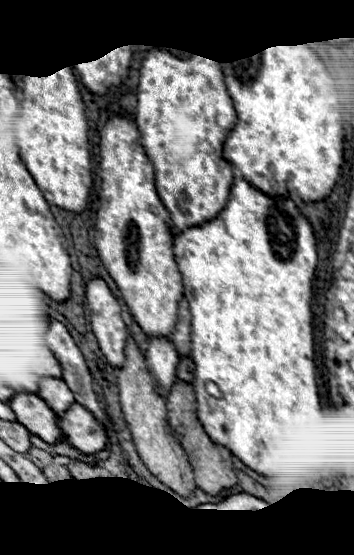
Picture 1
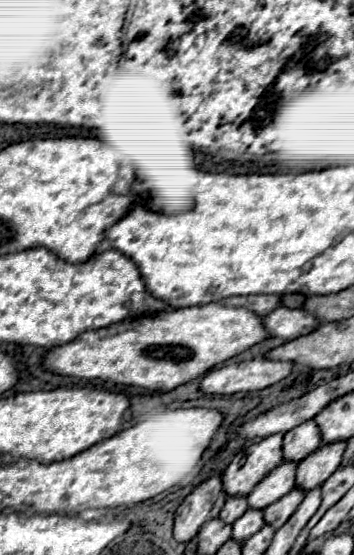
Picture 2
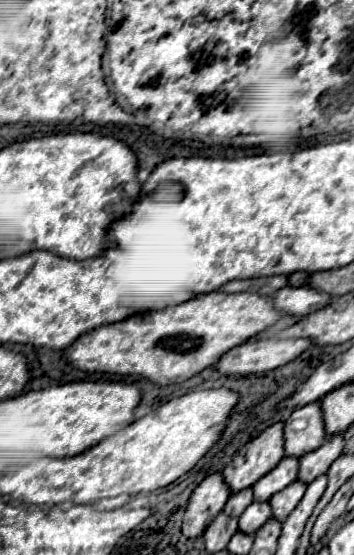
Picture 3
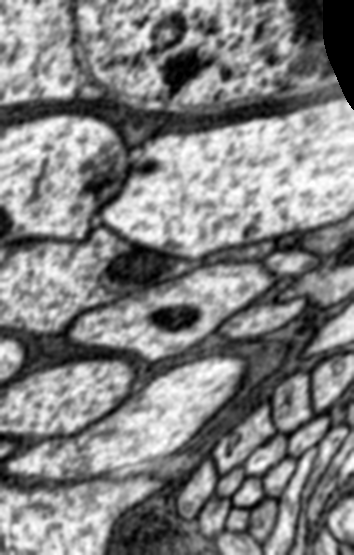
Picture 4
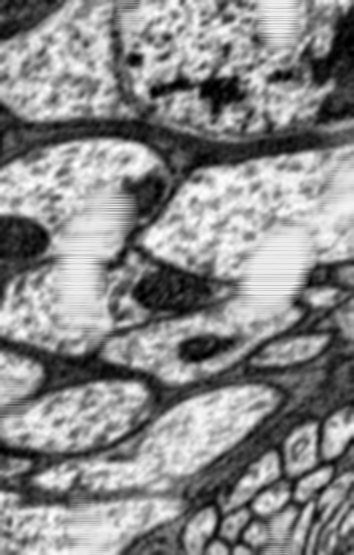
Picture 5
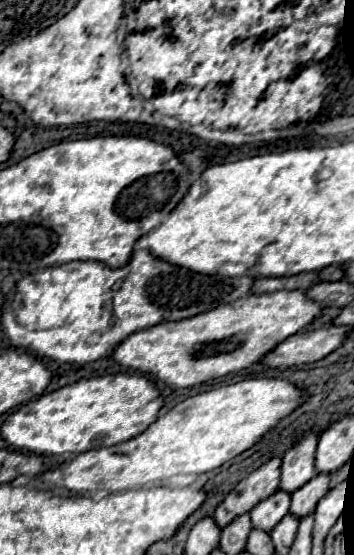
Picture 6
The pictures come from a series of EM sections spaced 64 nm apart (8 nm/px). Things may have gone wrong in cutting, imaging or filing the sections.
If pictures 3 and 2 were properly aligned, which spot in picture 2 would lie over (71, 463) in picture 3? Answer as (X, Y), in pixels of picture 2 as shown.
(65, 468)

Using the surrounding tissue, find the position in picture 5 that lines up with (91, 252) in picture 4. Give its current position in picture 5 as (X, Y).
(112, 274)

